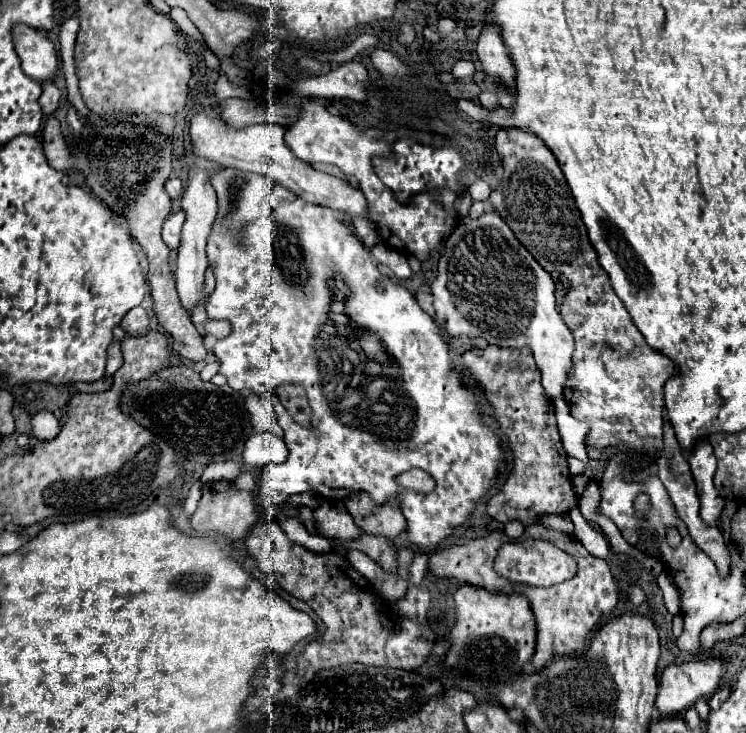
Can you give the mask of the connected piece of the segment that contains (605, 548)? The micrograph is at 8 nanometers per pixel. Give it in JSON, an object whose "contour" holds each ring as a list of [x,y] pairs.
{"contour":[[[578,507],[573,508],[570,517],[574,523],[575,529],[573,536],[593,555],[594,557],[605,559],[609,553],[609,543],[607,537],[593,529],[591,525],[584,519]]]}

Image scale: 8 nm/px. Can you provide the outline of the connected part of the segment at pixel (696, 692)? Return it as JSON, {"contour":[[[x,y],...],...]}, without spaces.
{"contour":[[[707,659],[707,661],[691,661],[676,665],[667,665],[661,673],[659,693],[655,699],[655,707],[661,715],[677,715],[685,707],[693,705],[697,699],[709,699],[721,685],[721,675],[725,671],[725,663],[721,659]]]}

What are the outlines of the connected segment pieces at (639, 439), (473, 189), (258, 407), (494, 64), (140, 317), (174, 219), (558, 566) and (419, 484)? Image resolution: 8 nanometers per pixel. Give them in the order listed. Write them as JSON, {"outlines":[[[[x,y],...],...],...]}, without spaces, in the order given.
{"outlines":[[[[501,127],[495,137],[495,149],[503,165],[503,179],[499,191],[491,193],[493,209],[513,229],[515,237],[529,249],[541,267],[559,271],[571,283],[571,289],[561,303],[561,317],[573,333],[575,351],[571,357],[573,367],[567,377],[563,397],[571,409],[571,415],[589,423],[591,427],[585,446],[602,449],[617,445],[623,447],[625,453],[635,451],[639,455],[657,457],[663,447],[663,385],[677,373],[675,363],[651,349],[635,325],[631,325],[627,309],[623,309],[623,303],[609,285],[607,273],[603,273],[603,267],[597,261],[595,249],[589,245],[585,223],[579,219],[579,209],[575,207],[569,185],[551,149],[527,127]]],[[[475,181],[471,187],[469,187],[469,195],[473,201],[487,201],[489,199],[489,185],[485,181]]],[[[249,395],[245,399],[245,405],[247,405],[251,425],[253,425],[255,431],[271,431],[271,433],[283,437],[283,429],[279,427],[277,419],[275,419],[275,413],[273,413],[273,409],[269,405],[261,403],[261,399],[257,395]]],[[[485,27],[481,31],[479,43],[477,43],[477,55],[483,65],[483,71],[491,81],[501,79],[505,85],[509,85],[515,91],[515,85],[513,85],[515,67],[511,65],[503,39],[495,27]]],[[[135,307],[121,319],[121,327],[129,335],[143,335],[149,331],[149,313],[143,307]]],[[[177,211],[171,213],[163,223],[163,241],[169,245],[169,249],[177,249],[181,243],[181,227],[185,221],[185,213]]],[[[509,541],[499,549],[499,555],[495,559],[495,571],[515,583],[527,583],[527,585],[541,585],[541,587],[549,587],[561,581],[567,581],[571,577],[575,577],[577,573],[577,561],[557,549],[555,545],[547,543],[547,541]]],[[[411,469],[407,471],[407,489],[413,491],[431,491],[435,487],[435,481],[429,477],[429,473],[421,469]]]]}

